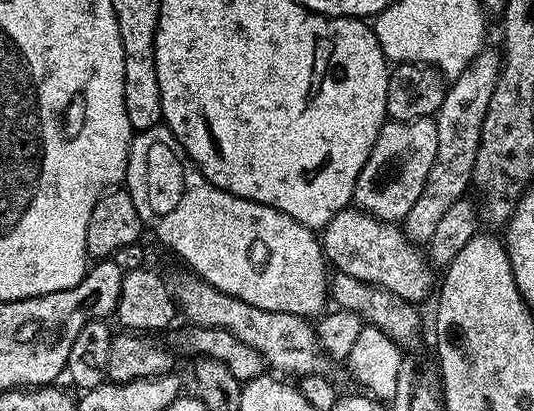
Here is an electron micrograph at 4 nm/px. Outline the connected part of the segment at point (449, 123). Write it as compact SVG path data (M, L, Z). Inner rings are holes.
M490 48L483 49L473 59L460 77L453 79L445 98L435 114L437 154L429 170L428 180L417 197L416 204L402 220L407 238L415 244L429 243L438 221L445 212L465 197L471 184L475 168L476 152L479 151L480 132L483 130L484 116L492 98L495 82L501 71L501 55L494 54Z

